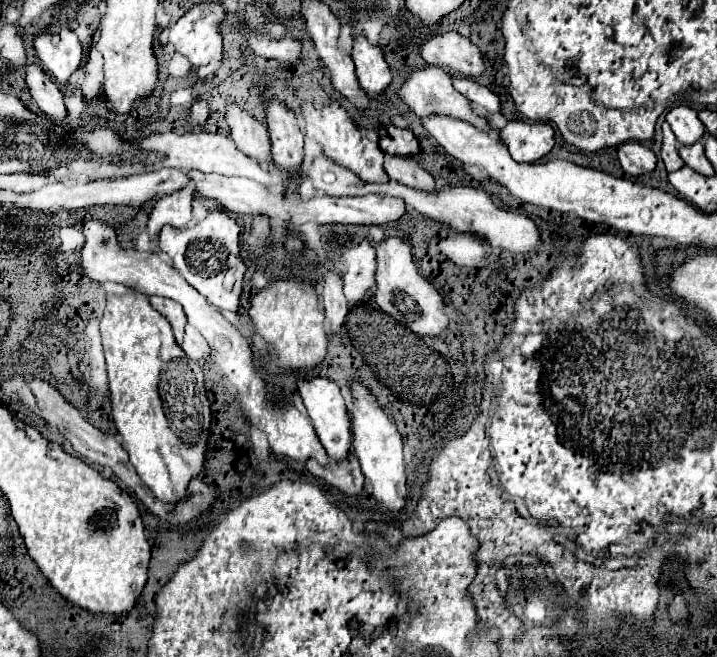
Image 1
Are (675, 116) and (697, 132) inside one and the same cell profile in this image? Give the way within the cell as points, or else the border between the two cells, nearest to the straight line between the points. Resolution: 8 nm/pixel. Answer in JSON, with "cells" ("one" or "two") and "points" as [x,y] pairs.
{"cells":"one","points":[[683,113]]}

